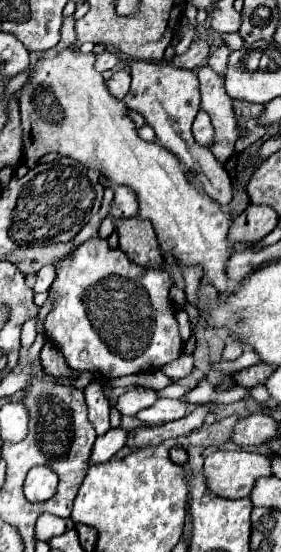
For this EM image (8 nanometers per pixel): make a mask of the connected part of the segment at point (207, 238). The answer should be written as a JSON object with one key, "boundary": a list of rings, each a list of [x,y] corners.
{"boundary":[[[73,16],[63,20],[59,44],[41,54],[21,88],[25,164],[33,168],[41,156],[57,152],[99,170],[115,184],[133,188],[139,200],[139,216],[153,222],[161,250],[171,252],[183,266],[203,266],[203,280],[227,294],[225,264],[231,254],[231,244],[227,242],[231,222],[215,200],[189,184],[175,154],[137,136],[135,124],[127,116],[127,106],[109,94],[103,76],[93,68],[95,54],[73,50],[73,24]]]}

